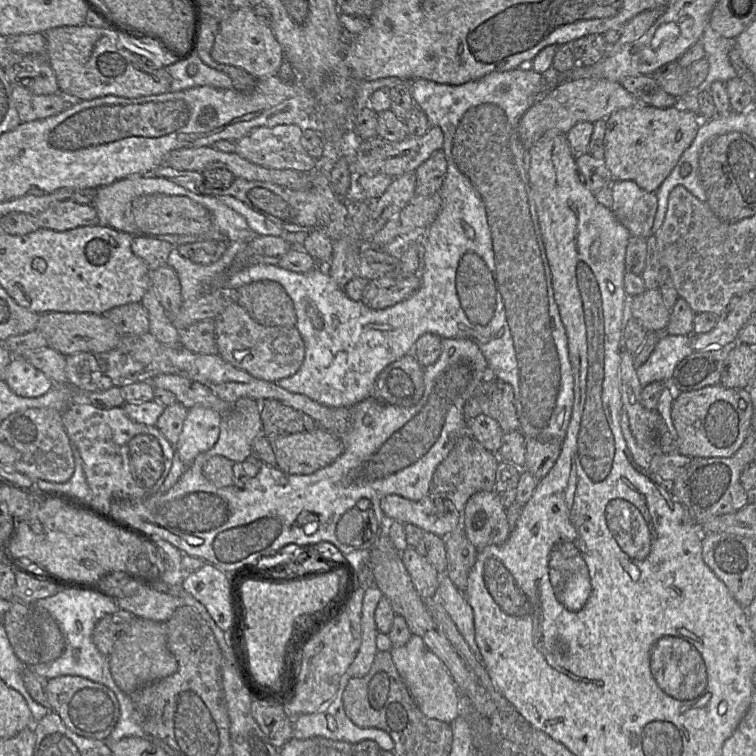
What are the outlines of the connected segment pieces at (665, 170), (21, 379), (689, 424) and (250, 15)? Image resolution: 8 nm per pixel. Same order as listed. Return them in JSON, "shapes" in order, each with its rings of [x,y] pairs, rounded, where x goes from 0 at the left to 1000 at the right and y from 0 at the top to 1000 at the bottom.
{"shapes":[[[[844,138],[807,151],[799,179],[799,216],[812,238],[836,239],[866,255],[913,193],[926,168],[926,152],[898,140],[866,143]]],[[[17,472],[7,493],[5,505],[24,524],[49,526],[70,512],[71,507],[30,472]]],[[[955,509],[893,522],[888,554],[897,574],[896,598],[913,606],[970,603],[992,573],[997,540],[988,515],[964,515]]],[[[332,8],[310,11],[290,37],[279,66],[280,77],[292,85],[319,90],[339,103],[368,99],[376,81],[373,62],[357,33],[337,20]]]]}

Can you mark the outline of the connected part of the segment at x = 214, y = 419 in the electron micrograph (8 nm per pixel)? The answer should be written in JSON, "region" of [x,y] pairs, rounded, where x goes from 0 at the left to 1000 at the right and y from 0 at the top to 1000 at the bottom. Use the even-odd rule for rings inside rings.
{"region":[[[259,537],[249,541],[237,581],[231,587],[233,601],[245,618],[255,614],[259,604],[276,597],[287,585],[294,550],[287,544]]]}

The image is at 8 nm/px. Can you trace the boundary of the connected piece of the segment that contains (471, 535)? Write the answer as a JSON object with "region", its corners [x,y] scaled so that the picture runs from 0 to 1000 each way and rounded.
{"region":[[[635,649],[618,663],[610,684],[610,700],[631,725],[665,720],[675,708],[675,697],[660,653]]]}

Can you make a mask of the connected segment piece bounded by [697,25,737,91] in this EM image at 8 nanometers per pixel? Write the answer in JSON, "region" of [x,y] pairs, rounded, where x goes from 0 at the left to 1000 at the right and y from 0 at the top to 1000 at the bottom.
{"region":[[[934,33],[925,54],[930,58],[931,77],[938,83],[938,91],[934,104],[922,116],[923,119],[937,120],[944,107],[959,110],[975,102],[964,77],[966,67],[975,61],[974,50],[955,49],[938,33]]]}

